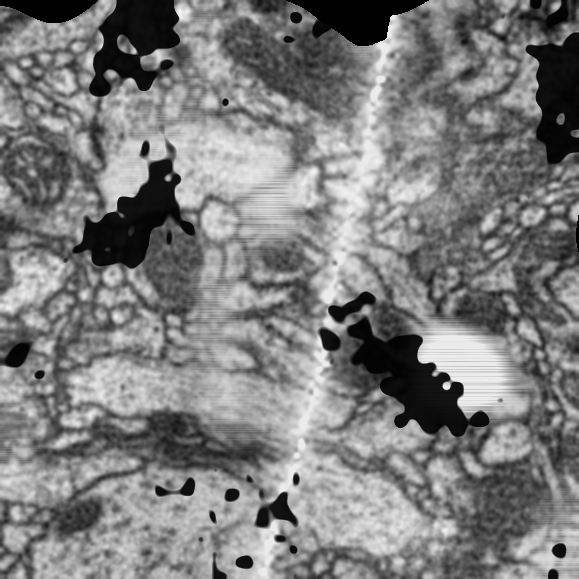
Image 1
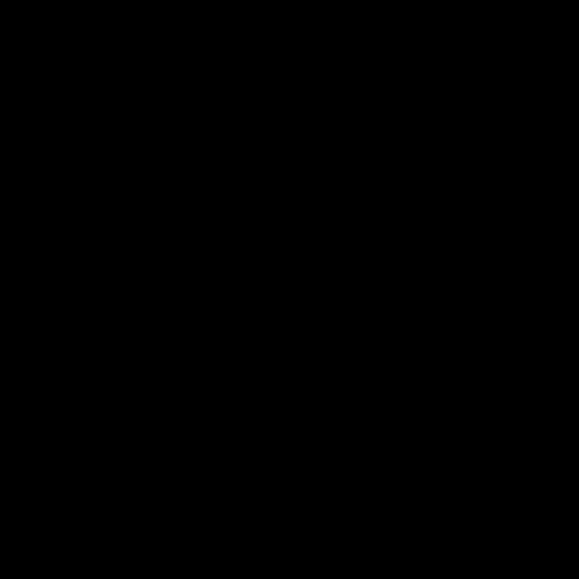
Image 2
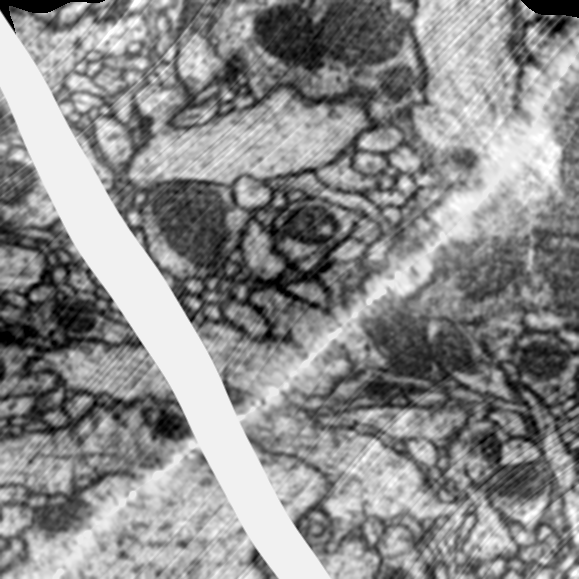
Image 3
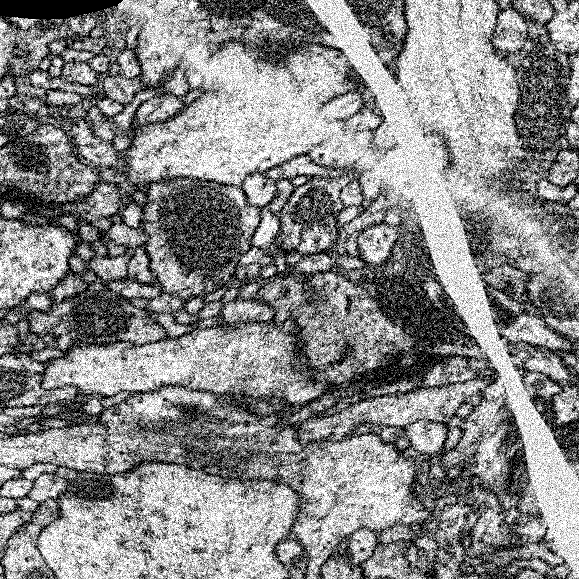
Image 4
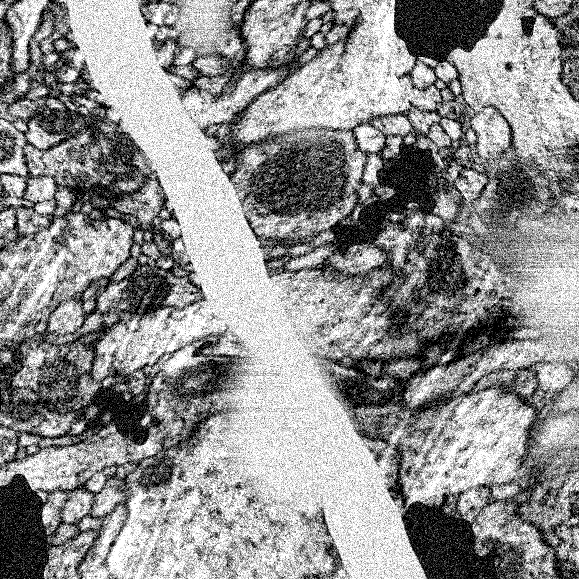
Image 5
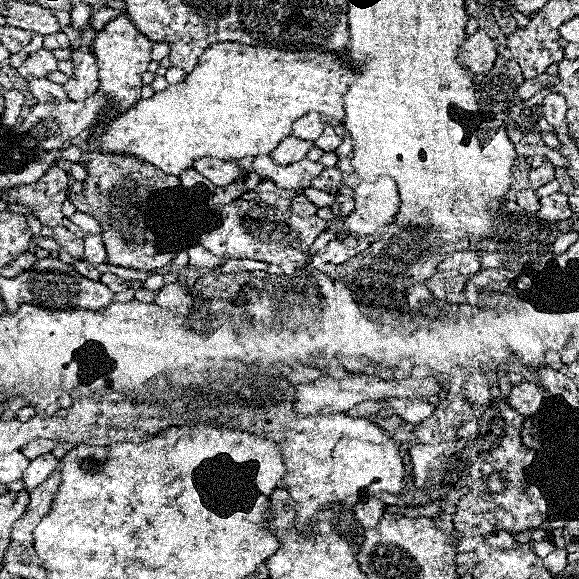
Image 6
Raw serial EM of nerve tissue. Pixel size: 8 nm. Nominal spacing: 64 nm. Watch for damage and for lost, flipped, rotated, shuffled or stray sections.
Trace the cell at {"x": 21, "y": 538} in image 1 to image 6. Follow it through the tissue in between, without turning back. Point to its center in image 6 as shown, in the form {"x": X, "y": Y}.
{"x": 40, "y": 469}

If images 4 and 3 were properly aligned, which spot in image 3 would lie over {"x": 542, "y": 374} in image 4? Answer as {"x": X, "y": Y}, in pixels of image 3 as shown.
{"x": 496, "y": 424}

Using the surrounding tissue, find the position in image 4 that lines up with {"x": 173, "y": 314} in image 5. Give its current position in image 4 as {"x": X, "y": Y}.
{"x": 129, "y": 350}

